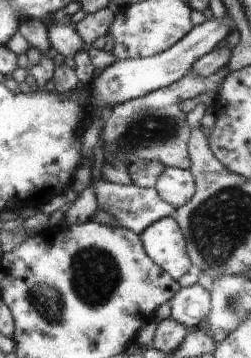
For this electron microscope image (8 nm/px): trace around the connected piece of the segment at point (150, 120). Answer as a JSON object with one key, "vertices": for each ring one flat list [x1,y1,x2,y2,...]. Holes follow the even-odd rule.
{"vertices":[[221,69,208,77,198,77,187,73,183,78,169,86,147,93,145,96,131,99,112,108,111,116,104,122,101,133,101,144,104,150,105,163,112,167,126,168,128,163,141,159,162,162,165,166,178,169,190,169,192,162,188,155,190,126,186,123,186,114,179,108,179,102,196,99,205,91,217,92,225,72],[112,161,119,161,115,166]]}

